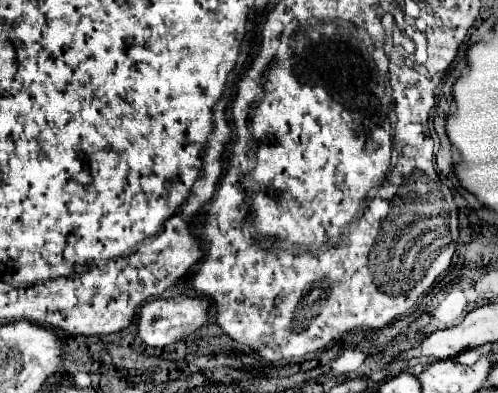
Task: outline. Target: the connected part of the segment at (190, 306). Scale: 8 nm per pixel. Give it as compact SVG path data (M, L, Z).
M174 296L168 300L150 300L140 308L140 314L136 316L138 322L138 338L152 346L152 348L162 348L172 342L178 342L192 332L196 332L202 324L206 324L206 312L208 312L208 300L204 298L190 298L190 296Z

